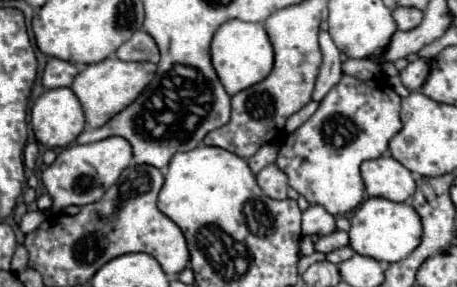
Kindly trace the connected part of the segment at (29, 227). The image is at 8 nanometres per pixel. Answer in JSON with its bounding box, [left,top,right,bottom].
[20,210,46,234]

